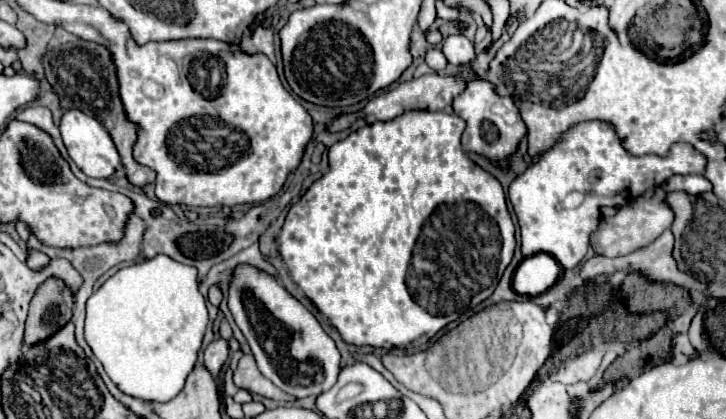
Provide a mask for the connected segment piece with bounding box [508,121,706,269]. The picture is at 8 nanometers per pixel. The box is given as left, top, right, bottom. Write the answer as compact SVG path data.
M582 121L580 125L574 125L572 129L568 129L568 133L564 133L564 137L552 147L548 149L536 163L532 163L520 177L516 177L508 189L508 197L510 197L510 203L516 211L516 217L518 217L518 225L520 225L520 231L522 231L522 253L524 257L530 257L530 255L536 255L536 253L548 253L552 255L564 269L572 269L580 263L580 259L586 255L588 251L588 245L590 245L590 233L596 229L598 221L600 221L600 207L602 205L626 205L628 201L634 201L642 191L646 189L652 189L652 187L658 187L662 185L666 179L670 179L672 175L678 175L678 173L704 173L704 167L706 167L706 161L704 161L704 155L702 153L696 153L696 149L692 149L692 145L684 145L684 143L676 143L672 145L670 153L660 157L660 155L632 155L624 149L620 137L616 137L616 129L612 129L612 125L608 125L608 121Z

